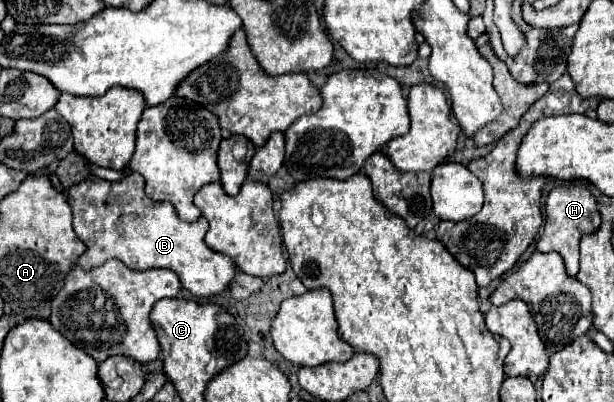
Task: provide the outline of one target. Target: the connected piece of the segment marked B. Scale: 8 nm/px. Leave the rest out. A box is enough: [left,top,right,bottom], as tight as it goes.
[67,172,235,298]

